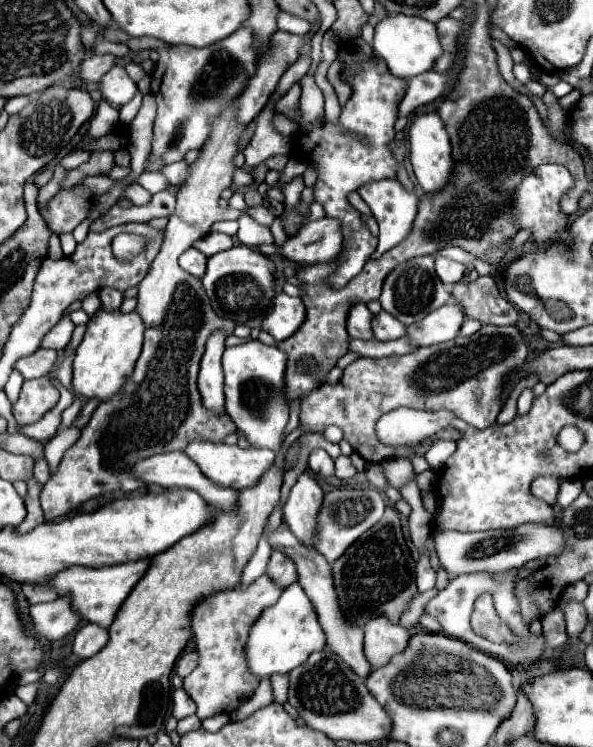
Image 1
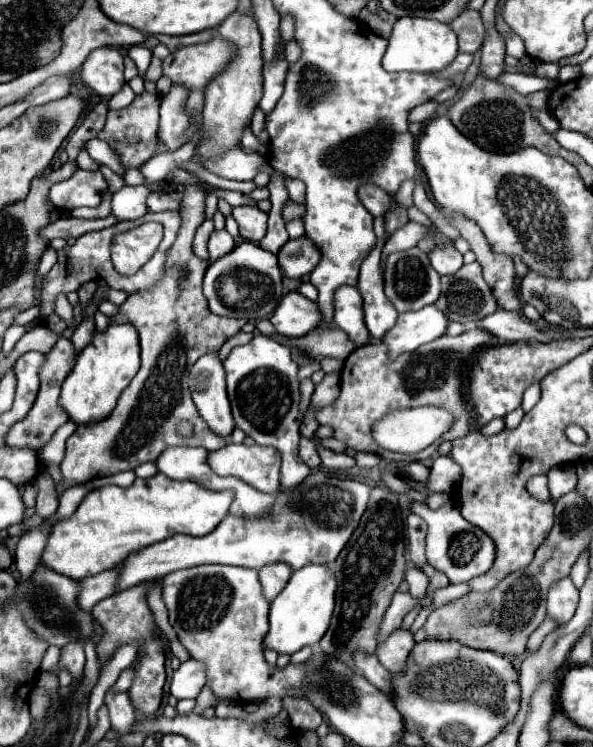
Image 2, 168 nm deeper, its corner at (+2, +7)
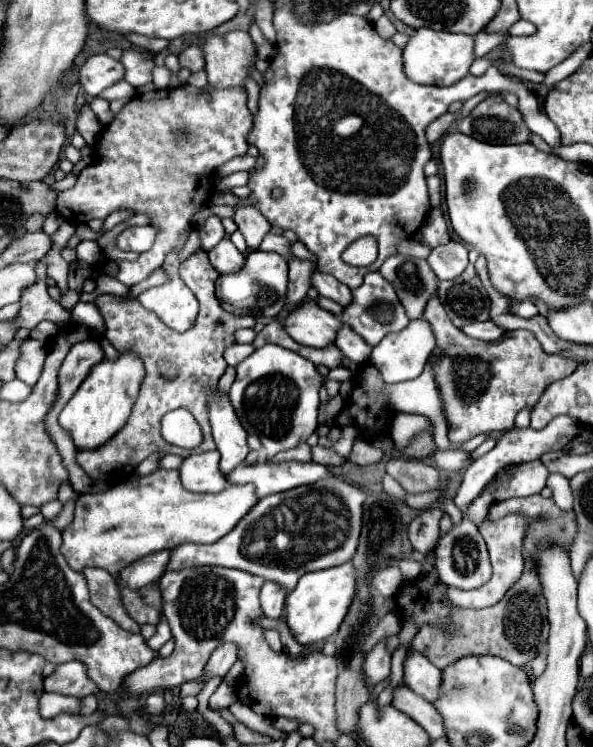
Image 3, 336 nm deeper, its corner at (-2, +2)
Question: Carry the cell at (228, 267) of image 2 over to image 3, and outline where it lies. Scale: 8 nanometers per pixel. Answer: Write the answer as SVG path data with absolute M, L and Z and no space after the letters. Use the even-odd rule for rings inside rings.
M249 252L245 266L235 274L223 274L217 282L217 296L225 310L233 314L251 314L273 318L285 304L287 292L287 260L277 252Z

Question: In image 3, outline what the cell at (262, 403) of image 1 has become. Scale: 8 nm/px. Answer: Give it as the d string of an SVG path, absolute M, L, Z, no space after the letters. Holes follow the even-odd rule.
M265 344L237 364L237 378L231 386L229 400L243 428L259 436L267 458L271 458L279 450L295 448L315 432L319 424L319 388L323 382L325 378L311 360L277 344Z

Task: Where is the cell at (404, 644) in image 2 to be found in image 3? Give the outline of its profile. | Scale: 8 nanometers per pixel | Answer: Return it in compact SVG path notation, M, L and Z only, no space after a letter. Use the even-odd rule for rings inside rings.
M413 652L405 660L405 684L427 702L435 702L441 694L441 670L431 666L423 654Z

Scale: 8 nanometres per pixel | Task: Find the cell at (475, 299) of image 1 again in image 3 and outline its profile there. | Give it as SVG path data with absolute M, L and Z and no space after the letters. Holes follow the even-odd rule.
M473 264L453 280L439 284L439 298L457 328L463 328L469 322L483 322L489 318L489 296L483 290L479 276L475 274Z

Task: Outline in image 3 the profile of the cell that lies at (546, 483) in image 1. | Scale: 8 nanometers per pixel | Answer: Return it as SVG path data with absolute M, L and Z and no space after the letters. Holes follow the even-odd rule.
M533 460L499 470L499 474L487 484L487 488L491 490L495 502L515 496L533 496L545 488L547 476L549 470L539 460Z

